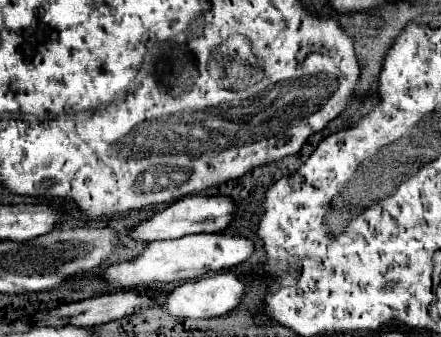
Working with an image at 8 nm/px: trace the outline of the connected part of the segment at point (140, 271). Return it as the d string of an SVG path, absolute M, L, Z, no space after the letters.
M189 234L175 240L151 242L137 258L123 264L115 264L105 270L105 278L115 284L117 290L151 286L157 282L179 282L199 278L207 272L221 272L243 264L255 252L255 244L247 236L239 234Z

